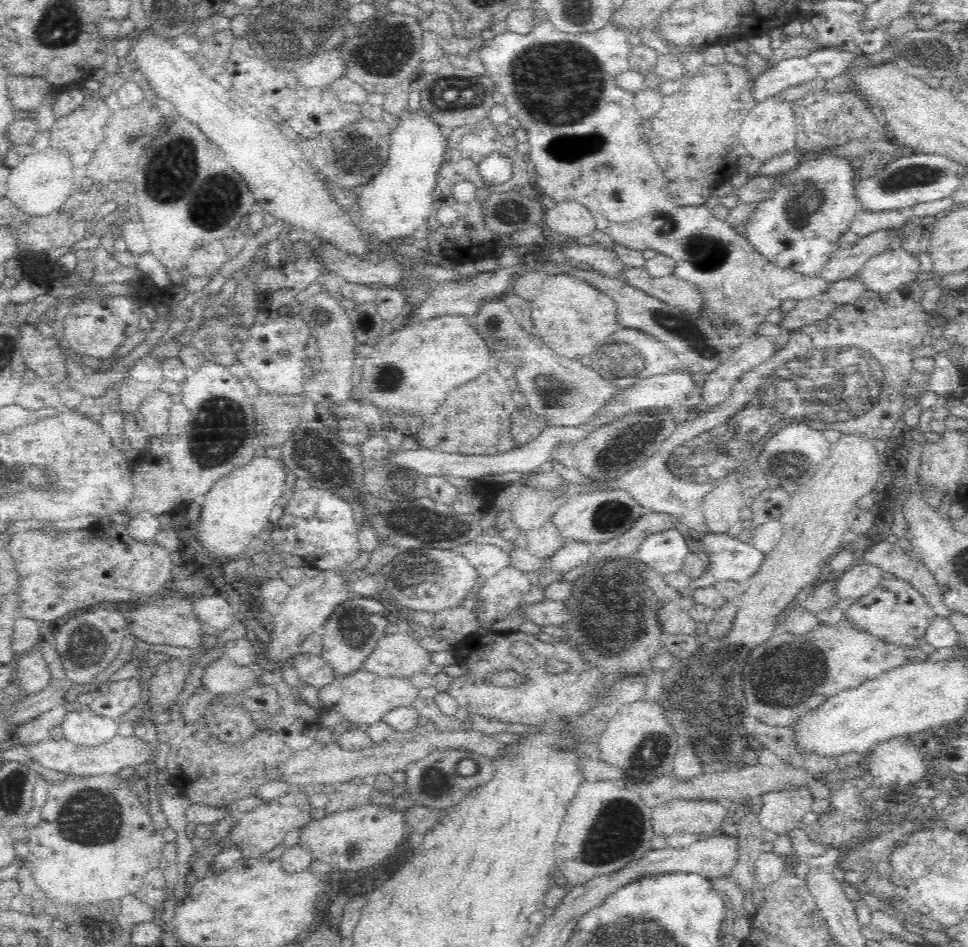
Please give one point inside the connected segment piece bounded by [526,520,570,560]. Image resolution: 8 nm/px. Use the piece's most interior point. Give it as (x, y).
(543, 542)

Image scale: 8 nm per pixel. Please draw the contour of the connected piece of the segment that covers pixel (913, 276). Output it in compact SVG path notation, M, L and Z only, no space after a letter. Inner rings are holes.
M888 248L872 256L856 276L864 290L888 294L917 281L919 273L919 260L912 252Z

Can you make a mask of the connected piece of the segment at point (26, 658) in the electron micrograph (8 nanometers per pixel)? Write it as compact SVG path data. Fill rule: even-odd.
M37 649L21 654L17 661L17 679L28 694L43 691L52 684L52 673L46 659Z

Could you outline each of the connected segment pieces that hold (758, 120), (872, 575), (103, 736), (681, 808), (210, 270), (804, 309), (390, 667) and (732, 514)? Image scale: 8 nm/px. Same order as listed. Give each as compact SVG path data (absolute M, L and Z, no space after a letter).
M774 95L761 103L756 103L740 128L740 145L750 157L763 164L770 158L798 149L793 102Z
M870 563L850 566L837 581L837 593L846 601L855 601L874 590L882 580L884 570Z
M68 711L61 722L65 738L71 740L73 744L84 748L103 747L110 744L118 734L118 725L115 720L105 716L98 716L94 711Z
M674 799L652 808L653 831L658 836L669 837L676 833L688 832L694 834L713 833L720 826L730 825L727 821L727 805L706 800Z
M217 240L193 251L186 267L192 277L215 276L231 259L223 241Z
M827 293L799 300L792 311L783 315L780 326L786 331L800 329L826 318L834 308L836 304L830 300Z
M392 632L385 635L363 664L363 669L376 672L380 677L408 677L413 673L424 672L432 663L432 651L408 634Z
M726 482L714 488L702 504L709 529L716 533L726 533L740 518L742 488L739 482Z

